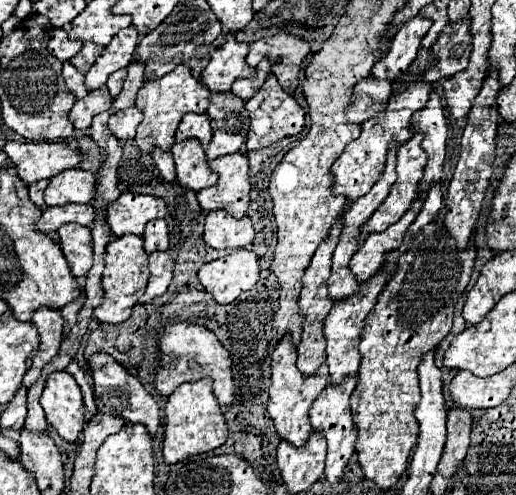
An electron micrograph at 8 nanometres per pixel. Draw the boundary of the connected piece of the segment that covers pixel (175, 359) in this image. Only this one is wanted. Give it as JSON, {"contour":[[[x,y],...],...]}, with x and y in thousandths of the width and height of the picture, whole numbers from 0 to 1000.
{"contour":[[[335,651],[324,655],[308,683],[312,703],[312,739],[304,743],[300,776],[304,792],[316,800],[328,800],[343,780],[359,772],[378,772],[386,764],[413,764],[413,792],[428,824],[440,824],[455,812],[455,776],[452,776],[452,752],[448,752],[448,723],[444,711],[432,703],[432,695],[421,687],[413,671],[405,671],[393,659],[366,655],[366,651]]]}

